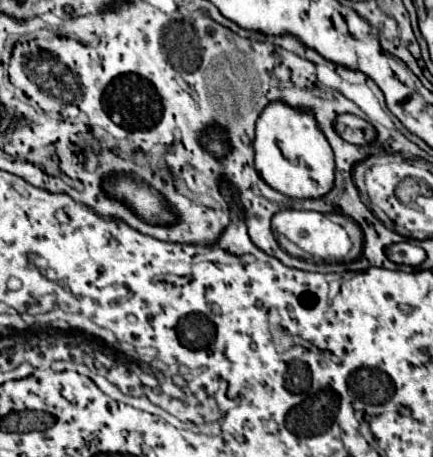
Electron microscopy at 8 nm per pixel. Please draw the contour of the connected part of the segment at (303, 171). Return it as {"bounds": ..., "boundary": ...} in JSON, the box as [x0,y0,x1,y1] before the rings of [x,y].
{"bounds":[253,101,333,199],"boundary":[[[279,101],[267,105],[257,119],[253,147],[255,169],[259,177],[275,191],[289,191],[291,199],[319,199],[325,197],[333,187],[333,151],[309,113],[297,111]]]}

